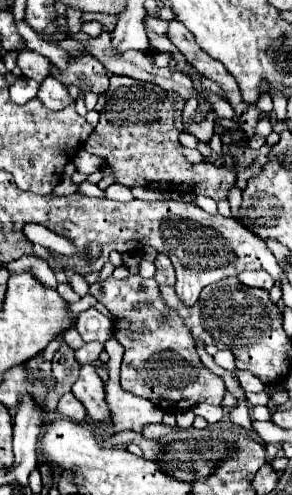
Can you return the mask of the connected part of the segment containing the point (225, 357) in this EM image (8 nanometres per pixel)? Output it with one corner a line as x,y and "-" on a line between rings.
219,350
215,356
215,364
225,368
225,370
233,370
235,368
235,362
233,362
233,354
229,350

